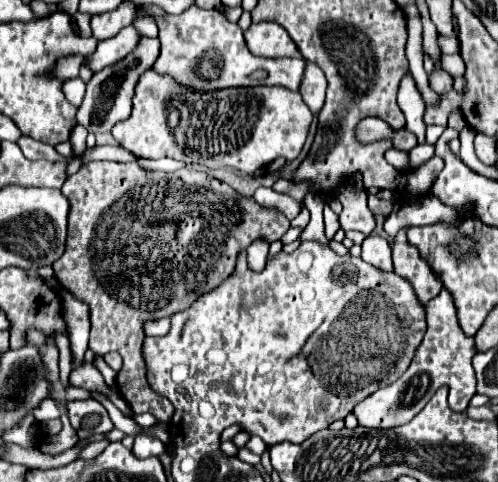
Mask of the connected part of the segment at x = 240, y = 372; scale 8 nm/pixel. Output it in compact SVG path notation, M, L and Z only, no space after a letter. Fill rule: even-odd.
M302 242L300 248L292 254L280 252L276 258L268 258L266 268L258 274L258 272L252 272L246 266L246 252L242 252L238 256L236 272L222 286L204 294L198 302L192 304L192 308L174 314L172 316L172 328L166 336L162 336L162 338L150 338L148 336L146 338L144 358L146 358L146 366L148 366L147 380L153 391L160 396L164 396L164 398L168 398L176 408L174 418L168 422L170 432L222 432L226 426L242 424L244 430L248 430L254 436L260 436L266 444L278 444L278 442L284 442L284 440L304 442L314 432L318 432L322 428L328 428L334 420L346 418L354 410L354 406L358 402L362 402L366 396L374 394L382 386L388 386L388 384L396 382L406 372L406 368L410 366L410 360L412 360L418 344L422 342L424 330L426 330L424 306L418 302L418 298L416 298L412 286L408 284L408 280L402 280L400 276L390 276L386 272L380 272L374 266L362 262L360 258L354 258L350 254L348 256L338 256L332 248L322 246L318 242ZM370 292L376 292L376 296L384 296L384 300L388 300L388 304L392 304L392 312L396 312L396 318L400 320L400 332L398 332L398 320L388 318L386 316L386 304L376 304L376 300L370 300ZM272 336L282 336L282 338L292 336L290 340L296 340L296 344L292 344L292 342L286 342L286 344L282 342L280 344L278 342L276 348L272 350ZM182 364L188 366L186 372L182 372ZM202 402L210 402L214 406L214 416L208 416L208 414L200 412Z

